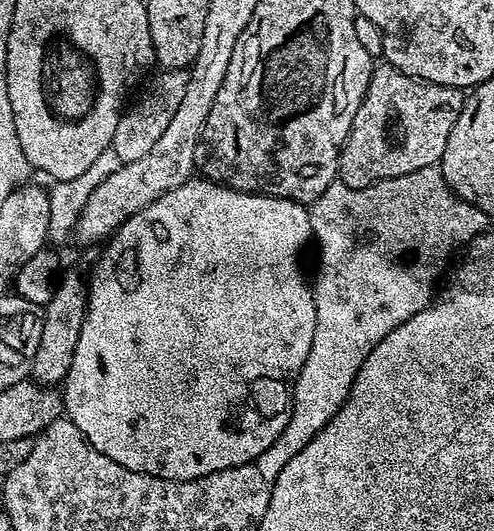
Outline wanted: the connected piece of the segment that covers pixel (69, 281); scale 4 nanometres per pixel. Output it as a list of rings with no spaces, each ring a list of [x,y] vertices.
[[[64,272],[58,278],[53,299],[43,310],[43,330],[40,345],[32,357],[30,376],[41,385],[62,386],[73,367],[73,351],[81,339],[81,323],[87,314],[87,287],[84,274]]]

